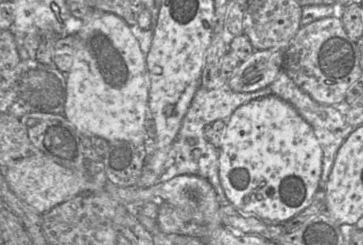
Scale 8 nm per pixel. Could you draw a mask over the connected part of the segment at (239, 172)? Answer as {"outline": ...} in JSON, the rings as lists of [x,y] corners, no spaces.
{"outline":[[[266,96],[241,105],[233,112],[226,122],[227,129],[222,146],[219,149],[219,179],[228,201],[245,213],[254,214],[264,221],[276,224],[286,223],[306,209],[311,204],[316,192],[319,190],[323,151],[312,127],[300,116],[295,108],[276,96]]]}

